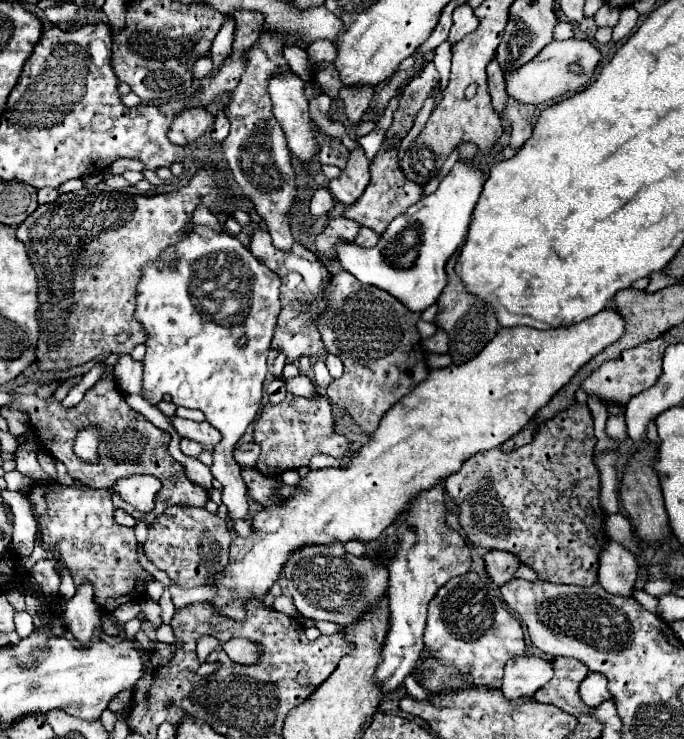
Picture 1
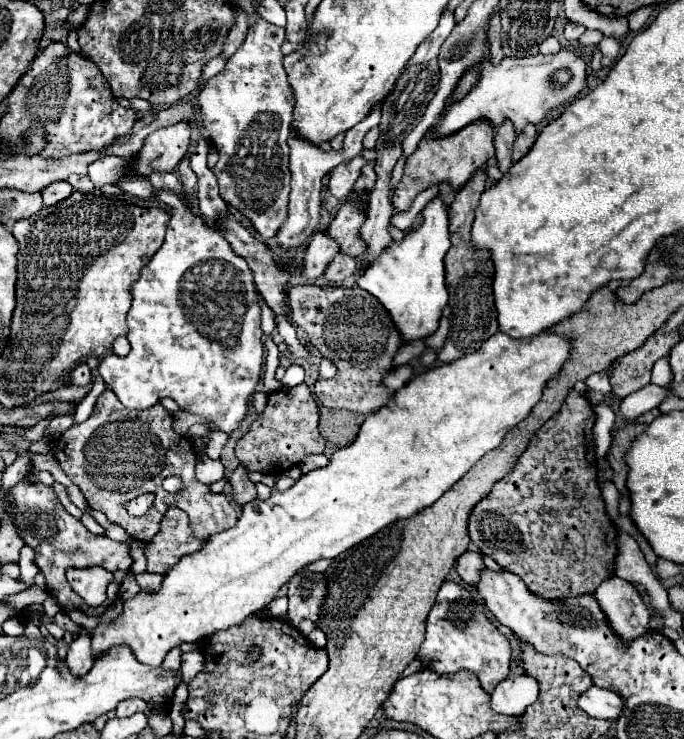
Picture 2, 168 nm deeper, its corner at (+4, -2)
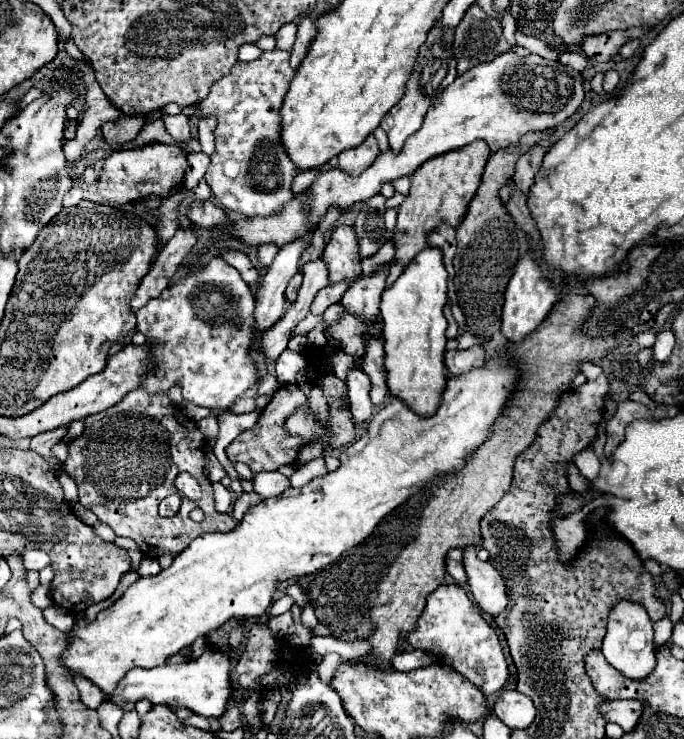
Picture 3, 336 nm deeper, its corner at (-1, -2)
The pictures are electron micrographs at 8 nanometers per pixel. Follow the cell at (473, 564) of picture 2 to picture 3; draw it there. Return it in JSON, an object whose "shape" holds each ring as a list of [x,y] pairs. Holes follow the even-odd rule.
{"shape":[[[453,548],[453,550],[447,552],[447,556],[445,556],[445,570],[447,570],[447,574],[453,576],[455,582],[459,582],[459,584],[467,582],[465,568],[463,568],[463,550],[461,548]]]}

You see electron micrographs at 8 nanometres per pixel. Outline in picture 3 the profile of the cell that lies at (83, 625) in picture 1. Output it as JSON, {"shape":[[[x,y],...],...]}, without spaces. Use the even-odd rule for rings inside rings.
{"shape":[[[75,678],[75,684],[77,684],[77,688],[79,688],[79,694],[81,694],[81,702],[87,706],[87,708],[91,708],[91,710],[97,710],[99,706],[101,706],[101,702],[105,700],[105,694],[93,684],[93,682],[89,682],[87,678]]]}

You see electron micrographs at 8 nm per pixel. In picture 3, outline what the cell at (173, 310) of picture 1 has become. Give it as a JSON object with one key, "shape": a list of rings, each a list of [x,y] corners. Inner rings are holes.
{"shape":[[[213,258],[207,266],[195,266],[191,274],[187,274],[181,282],[171,288],[165,288],[159,298],[151,300],[137,312],[137,330],[147,336],[147,344],[155,356],[157,368],[151,370],[145,380],[143,388],[149,394],[159,390],[167,392],[171,386],[179,384],[183,390],[183,398],[205,406],[205,408],[227,408],[231,406],[245,390],[257,384],[257,368],[251,360],[251,346],[253,346],[253,306],[255,298],[249,286],[243,282],[239,272],[229,266],[221,258]]]}

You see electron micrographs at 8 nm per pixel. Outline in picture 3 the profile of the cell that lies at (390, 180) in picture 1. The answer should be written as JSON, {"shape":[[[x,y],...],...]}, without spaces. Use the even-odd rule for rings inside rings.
{"shape":[[[347,226],[337,228],[321,258],[329,270],[329,284],[357,280],[361,276],[361,258],[355,230]]]}

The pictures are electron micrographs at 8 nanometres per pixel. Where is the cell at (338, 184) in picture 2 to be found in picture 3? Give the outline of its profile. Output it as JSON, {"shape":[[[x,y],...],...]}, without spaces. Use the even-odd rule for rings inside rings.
{"shape":[[[369,134],[363,144],[339,154],[339,168],[351,176],[359,176],[365,168],[369,168],[375,162],[379,154],[381,152],[379,152],[377,140],[373,134]]]}

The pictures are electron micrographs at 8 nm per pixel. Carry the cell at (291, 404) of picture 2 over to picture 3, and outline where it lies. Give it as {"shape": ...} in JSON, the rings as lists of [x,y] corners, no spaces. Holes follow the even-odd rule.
{"shape":[[[297,384],[279,388],[279,390],[273,394],[271,402],[265,406],[265,410],[259,414],[257,424],[255,424],[251,430],[241,432],[241,434],[225,448],[227,458],[229,458],[231,462],[245,462],[255,474],[257,474],[257,472],[271,472],[271,470],[277,470],[279,466],[293,464],[295,458],[297,458],[299,448],[303,446],[303,440],[297,438],[297,436],[289,438],[289,436],[285,434],[283,424],[285,424],[285,418],[287,418],[297,406],[301,406],[301,404],[305,404],[305,402],[307,402],[307,396],[303,394],[303,390],[301,390]]]}

